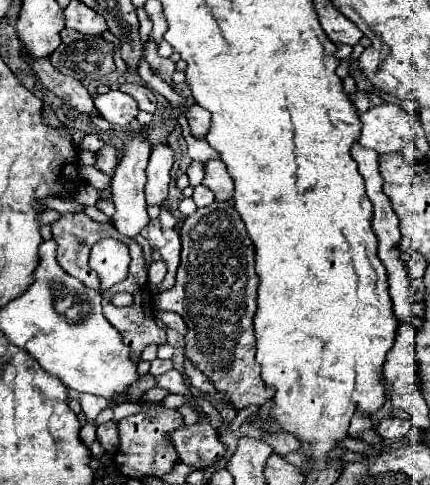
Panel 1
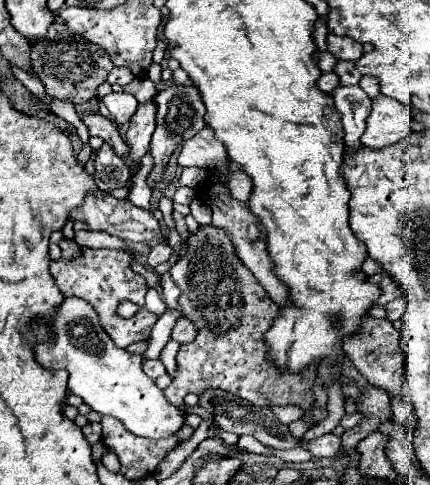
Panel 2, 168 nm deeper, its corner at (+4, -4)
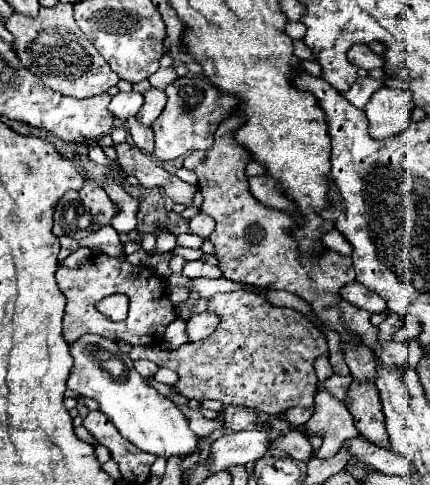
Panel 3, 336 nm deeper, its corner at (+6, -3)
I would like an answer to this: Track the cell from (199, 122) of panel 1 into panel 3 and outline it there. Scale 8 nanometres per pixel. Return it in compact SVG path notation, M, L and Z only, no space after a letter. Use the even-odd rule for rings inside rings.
M241 117L225 119L217 129L213 147L205 151L191 151L183 161L183 167L191 169L199 177L197 185L203 195L201 211L211 215L217 223L215 231L209 235L209 241L215 247L213 255L223 277L265 289L285 289L307 301L313 309L315 319L325 329L351 337L355 343L371 349L383 367L405 367L407 343L381 343L377 333L379 329L369 321L371 313L349 305L339 295L341 287L355 281L351 257L343 257L331 249L315 257L301 255L295 239L289 235L289 229L293 225L291 217L285 211L267 209L251 197L245 175L245 165L251 161L251 155L247 155L247 151L241 149L233 139L233 131L241 123Z

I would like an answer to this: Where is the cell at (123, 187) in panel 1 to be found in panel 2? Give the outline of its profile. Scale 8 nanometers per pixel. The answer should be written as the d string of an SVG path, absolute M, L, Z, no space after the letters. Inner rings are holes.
M153 100L139 104L137 112L133 114L127 134L125 134L125 142L131 148L129 160L135 164L141 164L143 154L149 150L149 142L151 142L151 134L155 130L155 114L157 114L157 104Z

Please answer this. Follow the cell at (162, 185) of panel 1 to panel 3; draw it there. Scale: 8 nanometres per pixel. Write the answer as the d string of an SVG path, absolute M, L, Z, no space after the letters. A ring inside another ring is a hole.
M187 73L185 77L175 79L171 85L167 85L165 95L167 105L159 119L153 123L153 154L161 161L174 160L193 150L209 149L213 145L213 135L219 123L225 121L237 105L235 97L219 93L211 83L207 83L205 77L195 73Z

